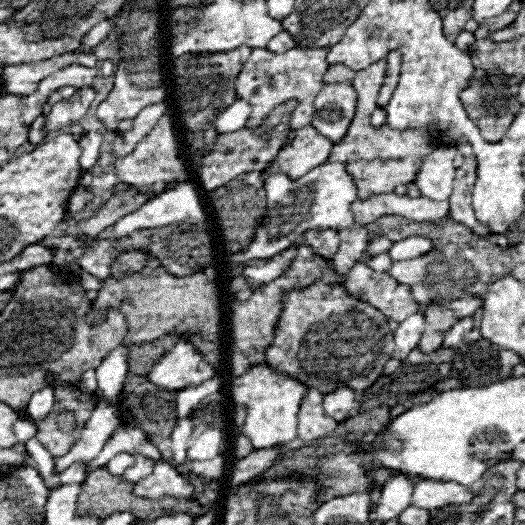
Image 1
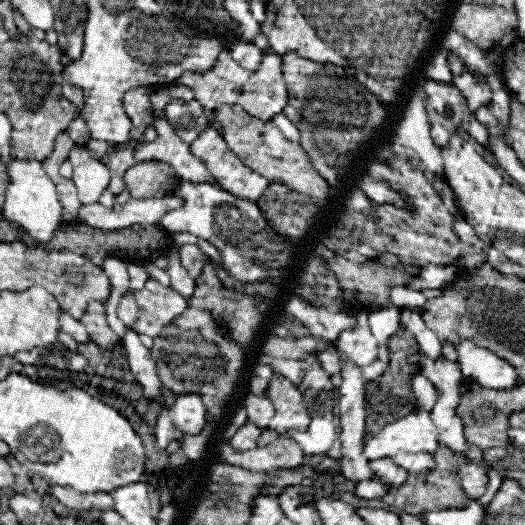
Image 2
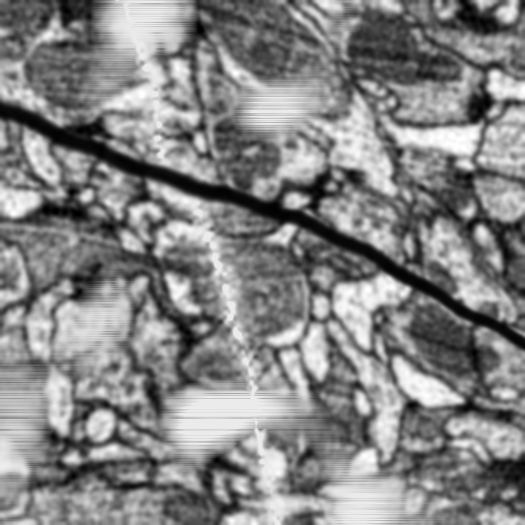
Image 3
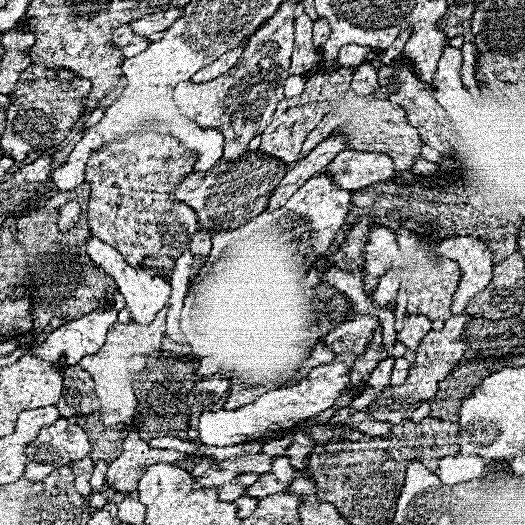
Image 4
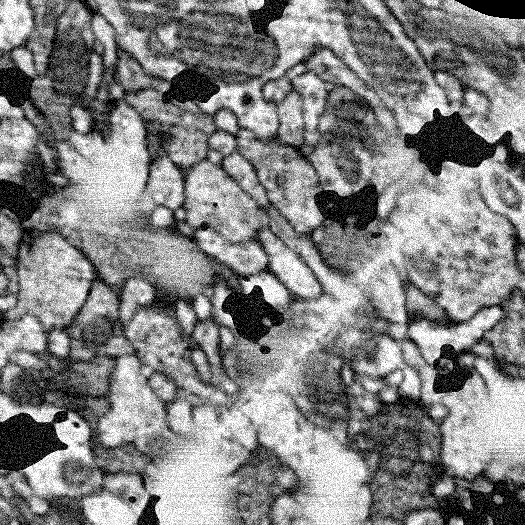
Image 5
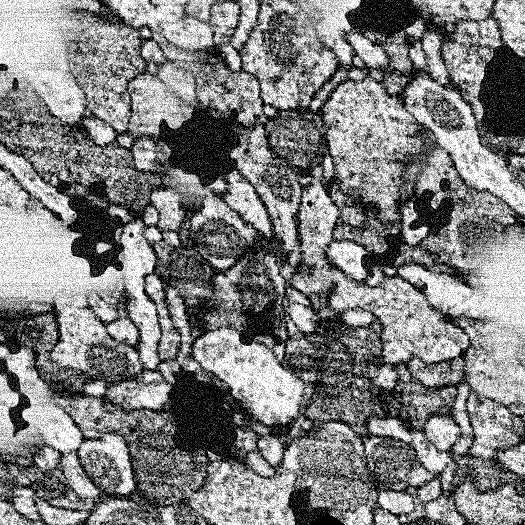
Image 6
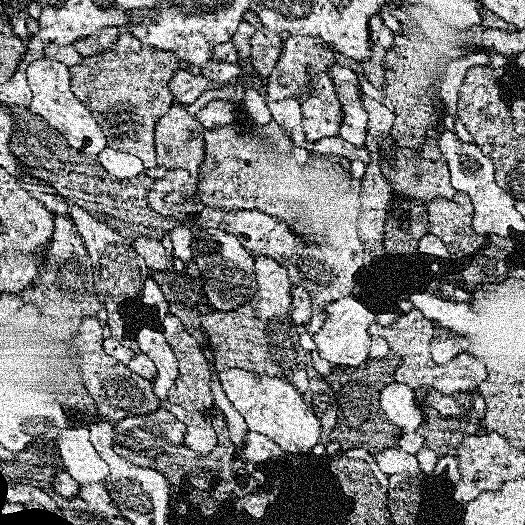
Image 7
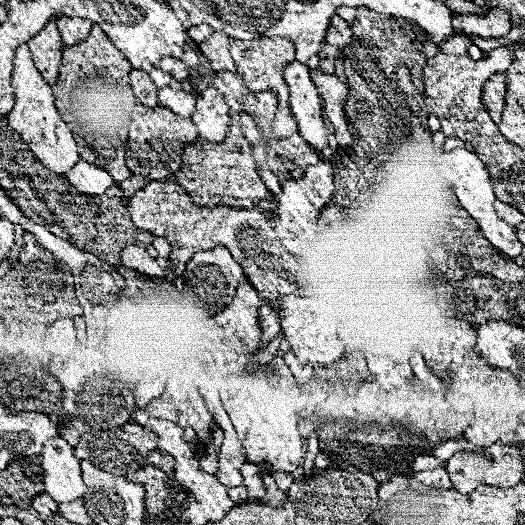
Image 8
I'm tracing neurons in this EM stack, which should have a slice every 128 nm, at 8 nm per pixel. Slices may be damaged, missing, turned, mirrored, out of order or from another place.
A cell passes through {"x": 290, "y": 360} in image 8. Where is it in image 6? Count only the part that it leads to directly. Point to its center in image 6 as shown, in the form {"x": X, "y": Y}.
{"x": 306, "y": 318}

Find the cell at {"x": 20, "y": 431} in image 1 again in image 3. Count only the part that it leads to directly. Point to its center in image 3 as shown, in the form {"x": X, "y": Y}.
{"x": 470, "y": 443}

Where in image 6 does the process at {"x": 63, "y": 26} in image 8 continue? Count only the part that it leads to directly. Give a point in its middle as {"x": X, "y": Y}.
{"x": 74, "y": 2}

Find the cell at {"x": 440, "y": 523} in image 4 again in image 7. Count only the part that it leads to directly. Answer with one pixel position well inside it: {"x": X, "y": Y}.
{"x": 97, "y": 496}

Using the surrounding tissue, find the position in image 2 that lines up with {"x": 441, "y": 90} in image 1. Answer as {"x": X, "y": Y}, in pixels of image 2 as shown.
{"x": 84, "y": 100}

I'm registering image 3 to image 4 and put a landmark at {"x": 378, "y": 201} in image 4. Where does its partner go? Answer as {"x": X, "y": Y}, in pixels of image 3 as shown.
{"x": 139, "y": 263}

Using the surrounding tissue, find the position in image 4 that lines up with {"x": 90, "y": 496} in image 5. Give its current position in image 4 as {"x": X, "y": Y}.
{"x": 483, "y": 450}

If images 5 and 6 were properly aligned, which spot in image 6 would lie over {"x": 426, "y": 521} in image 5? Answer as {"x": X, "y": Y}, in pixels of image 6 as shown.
{"x": 375, "y": 437}

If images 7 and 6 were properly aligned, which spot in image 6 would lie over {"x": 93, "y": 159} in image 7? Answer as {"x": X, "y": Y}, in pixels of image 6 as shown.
{"x": 67, "y": 127}

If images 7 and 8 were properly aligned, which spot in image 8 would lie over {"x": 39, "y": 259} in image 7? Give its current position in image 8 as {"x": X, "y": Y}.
{"x": 9, "y": 277}

